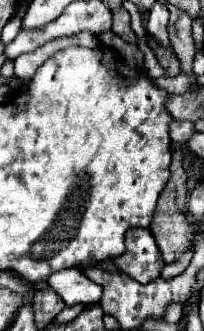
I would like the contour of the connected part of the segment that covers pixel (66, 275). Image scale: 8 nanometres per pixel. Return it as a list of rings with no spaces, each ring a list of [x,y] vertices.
[[[75,267],[51,273],[51,277],[47,277],[47,283],[61,295],[61,299],[67,307],[73,307],[79,303],[93,305],[93,303],[101,301],[103,289],[99,285],[95,285],[91,279],[83,277],[83,273]]]

